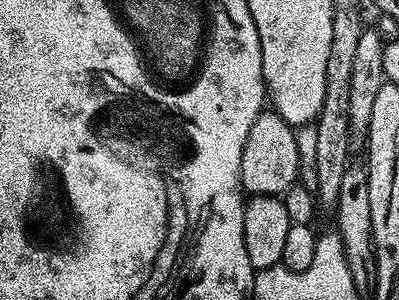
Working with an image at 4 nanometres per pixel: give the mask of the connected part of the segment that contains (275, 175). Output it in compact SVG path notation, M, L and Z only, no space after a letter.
M263 109L259 117L255 117L255 125L251 125L251 133L247 133L247 145L243 145L243 161L241 162L241 185L249 195L284 196L294 183L298 182L301 173L301 158L297 144L297 132L283 117L279 117L272 109Z

